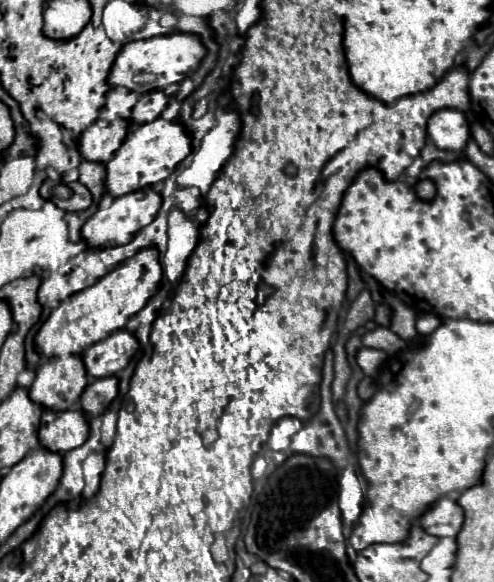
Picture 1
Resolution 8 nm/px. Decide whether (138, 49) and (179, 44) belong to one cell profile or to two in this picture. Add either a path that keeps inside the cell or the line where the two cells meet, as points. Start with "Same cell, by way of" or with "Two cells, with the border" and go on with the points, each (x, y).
Same cell, by way of (159, 46)

